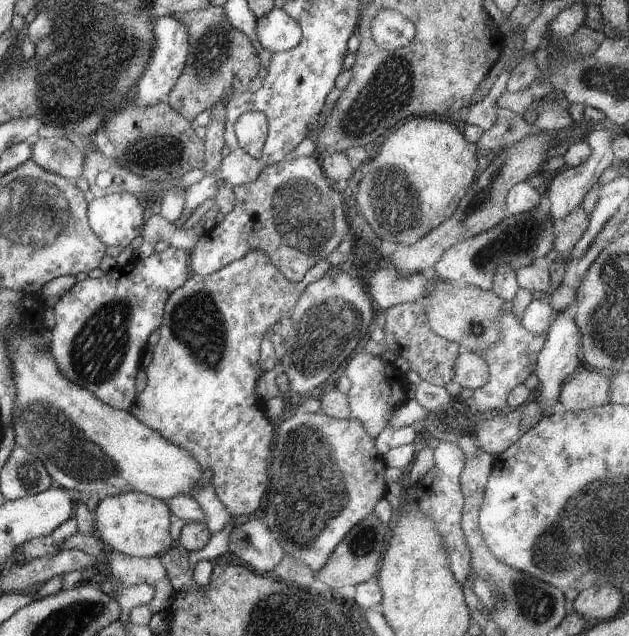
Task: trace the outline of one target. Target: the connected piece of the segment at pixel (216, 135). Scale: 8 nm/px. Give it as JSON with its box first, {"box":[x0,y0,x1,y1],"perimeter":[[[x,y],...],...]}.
{"box":[203,100,226,174],"perimeter":[[[221,100],[216,105],[210,107],[210,121],[205,126],[206,134],[203,138],[205,145],[205,165],[206,174],[214,173],[216,167],[222,163],[222,149],[224,149],[224,127],[226,124],[225,101]]]}

